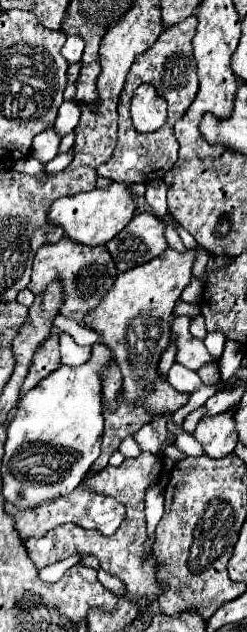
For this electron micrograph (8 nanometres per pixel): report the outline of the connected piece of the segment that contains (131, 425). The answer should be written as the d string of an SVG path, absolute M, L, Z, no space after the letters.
M121 395L117 397L119 401L119 409L111 411L109 407L105 407L105 433L103 433L103 445L101 445L101 455L97 457L97 463L93 463L93 471L101 471L109 457L117 451L119 443L133 435L143 423L149 423L151 417L145 415L143 407L129 407L129 403L125 403L121 399Z

